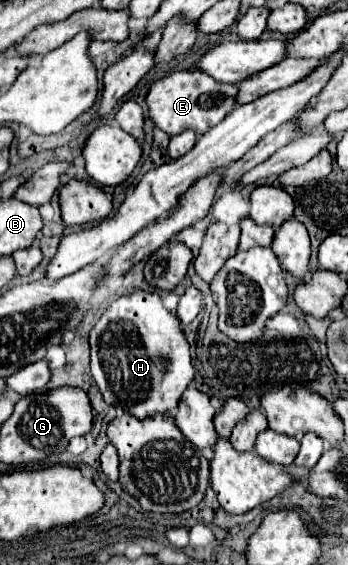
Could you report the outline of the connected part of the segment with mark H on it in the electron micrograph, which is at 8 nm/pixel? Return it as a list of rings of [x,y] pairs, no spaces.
[[[134,290],[130,296],[122,296],[112,302],[90,332],[90,350],[92,376],[104,396],[104,402],[110,406],[120,406],[124,412],[142,420],[152,418],[154,414],[172,412],[178,406],[182,392],[194,380],[190,346],[180,332],[180,320],[164,308],[158,292]]]

